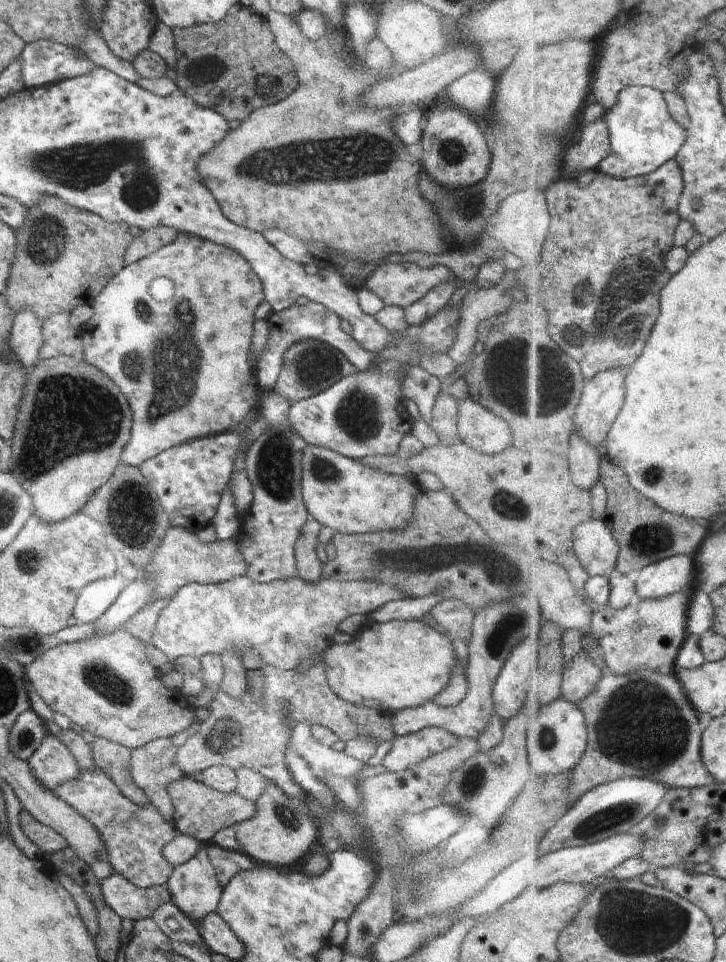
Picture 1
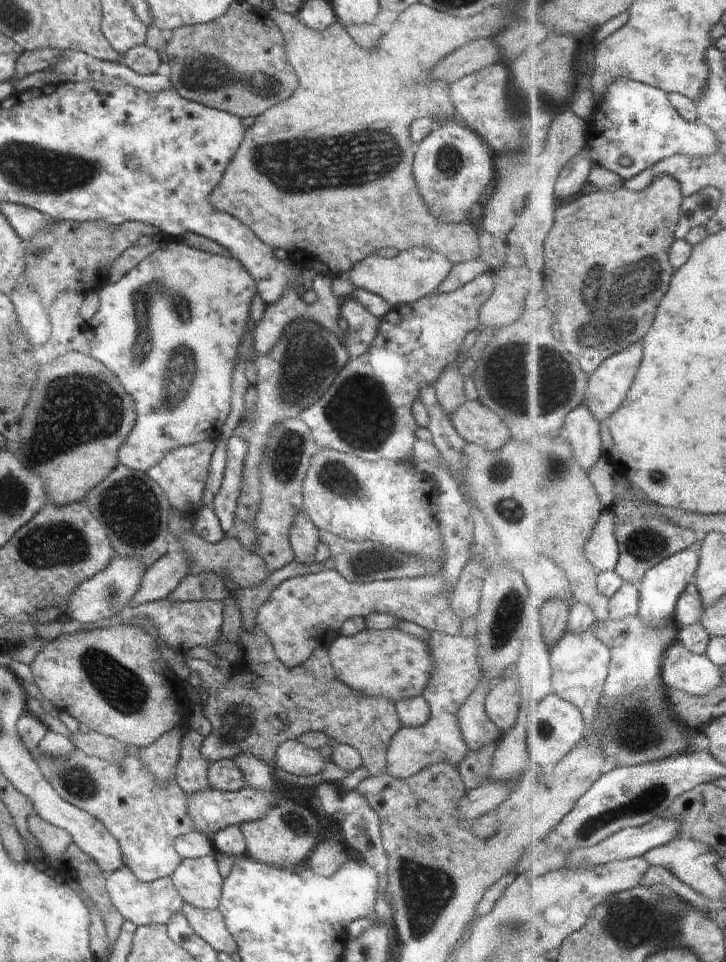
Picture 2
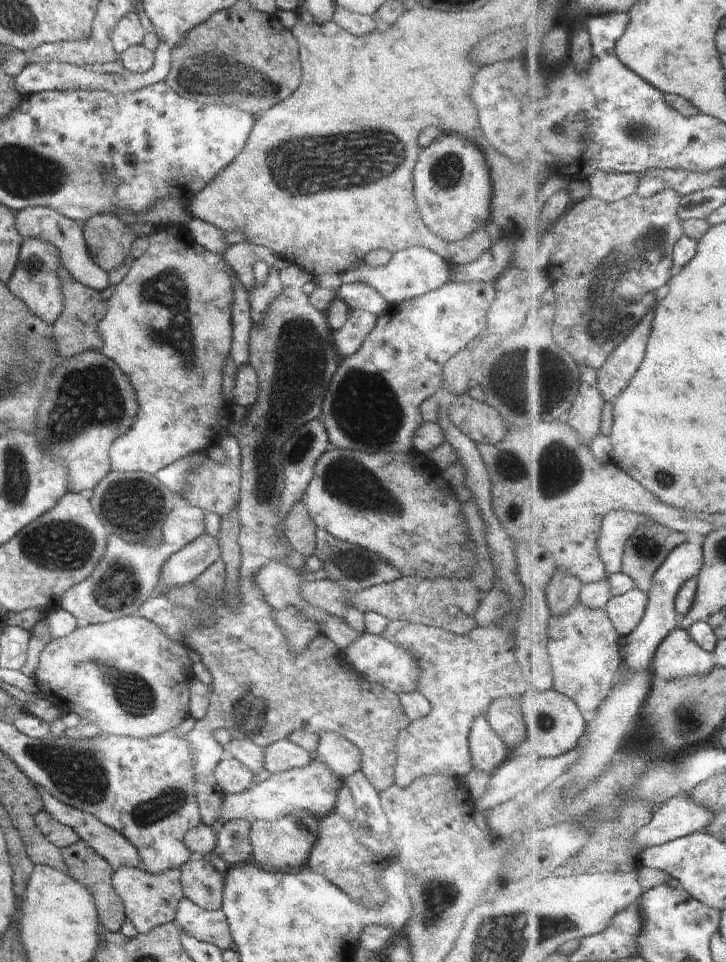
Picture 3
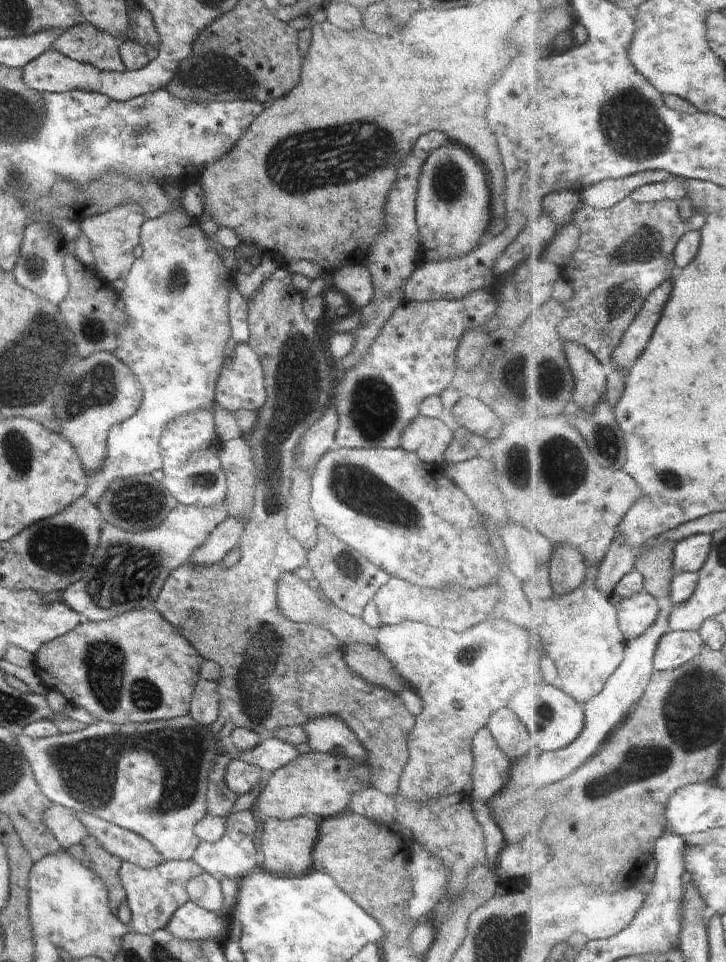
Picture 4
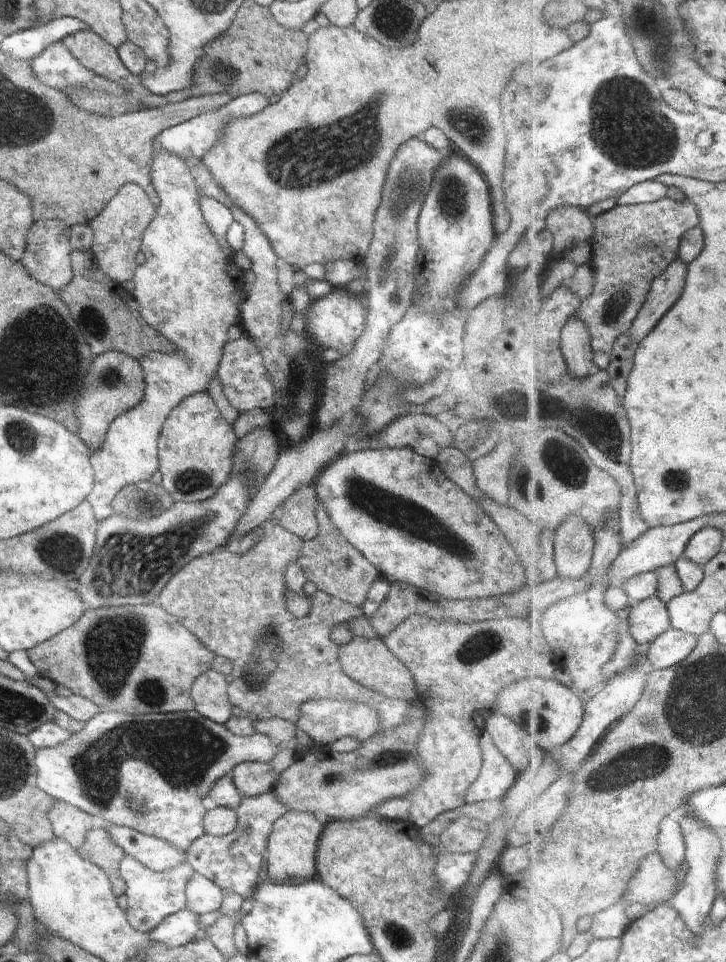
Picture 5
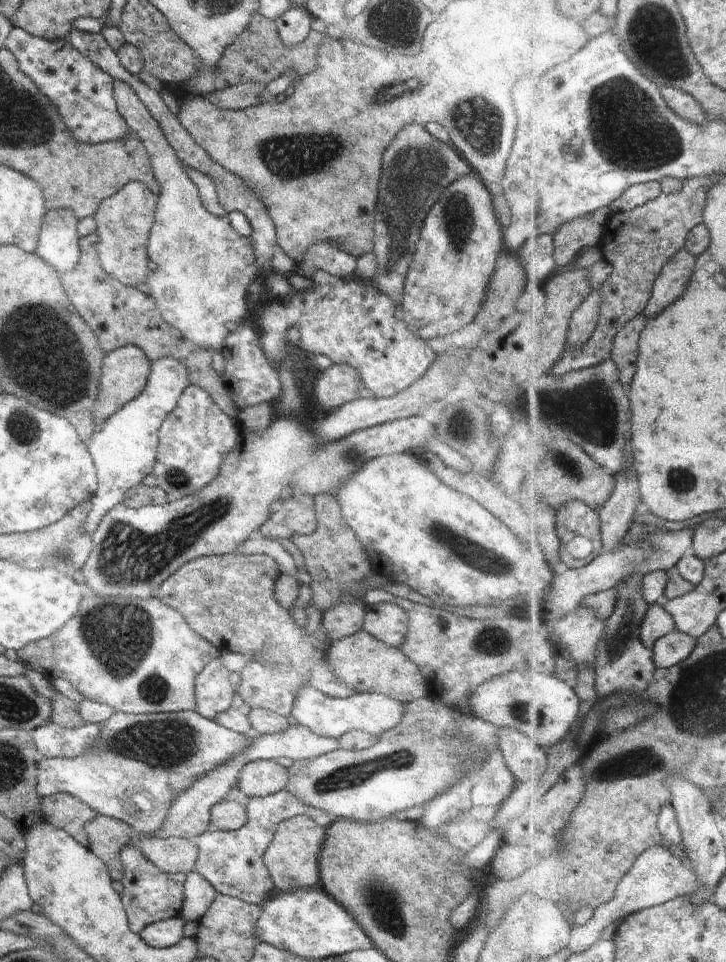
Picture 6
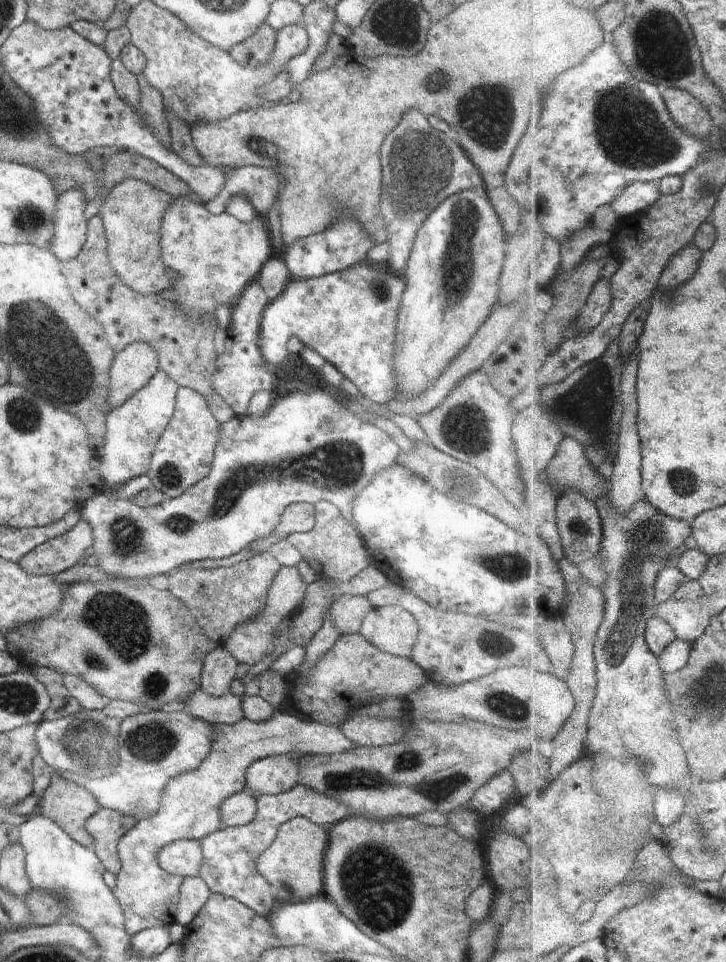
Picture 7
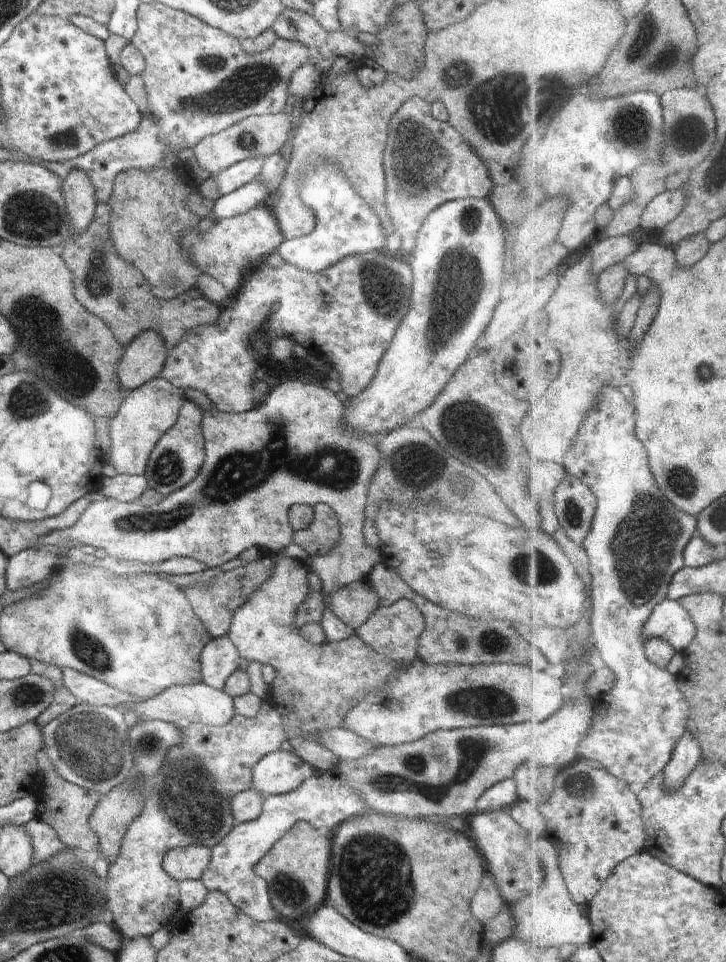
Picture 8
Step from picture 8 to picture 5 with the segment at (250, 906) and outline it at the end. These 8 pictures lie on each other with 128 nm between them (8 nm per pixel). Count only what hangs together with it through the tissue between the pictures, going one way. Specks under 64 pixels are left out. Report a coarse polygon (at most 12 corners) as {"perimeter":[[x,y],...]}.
{"perimeter":[[272,790],[244,799],[236,829],[205,833],[185,854],[196,873],[250,898],[272,826]]}

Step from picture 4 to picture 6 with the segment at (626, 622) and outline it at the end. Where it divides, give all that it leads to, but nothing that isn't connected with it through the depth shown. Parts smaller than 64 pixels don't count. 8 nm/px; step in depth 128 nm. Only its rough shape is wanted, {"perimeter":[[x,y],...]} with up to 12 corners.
{"perimeter":[[658,602],[650,609],[641,634],[646,646],[676,632],[674,615]]}

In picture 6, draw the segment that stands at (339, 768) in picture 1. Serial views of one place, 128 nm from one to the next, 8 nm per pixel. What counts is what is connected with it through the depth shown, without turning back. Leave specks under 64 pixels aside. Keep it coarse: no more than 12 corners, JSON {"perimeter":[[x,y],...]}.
{"perimeter":[[194,711],[102,723],[78,758],[37,765],[72,794],[147,835],[246,736]]}

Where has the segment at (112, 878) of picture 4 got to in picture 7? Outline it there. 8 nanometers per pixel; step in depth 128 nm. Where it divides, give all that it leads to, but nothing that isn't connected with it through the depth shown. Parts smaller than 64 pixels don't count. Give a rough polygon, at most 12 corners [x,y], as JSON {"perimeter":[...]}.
{"perimeter":[[101,808],[85,822],[93,851],[117,876],[118,841],[137,823]]}

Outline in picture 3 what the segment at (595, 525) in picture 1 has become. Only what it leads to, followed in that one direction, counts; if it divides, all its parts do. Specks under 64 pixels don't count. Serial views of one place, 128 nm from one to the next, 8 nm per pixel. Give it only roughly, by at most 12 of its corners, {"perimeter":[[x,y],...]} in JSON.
{"perimeter":[[616,511],[602,527],[607,572],[622,573],[626,544],[648,521]]}

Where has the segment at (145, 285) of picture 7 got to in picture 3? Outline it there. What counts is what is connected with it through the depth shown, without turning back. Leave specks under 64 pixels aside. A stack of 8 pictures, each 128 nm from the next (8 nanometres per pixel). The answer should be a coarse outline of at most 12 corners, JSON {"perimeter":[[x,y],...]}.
{"perimeter":[[117,214],[82,224],[92,262],[107,273],[131,256],[136,236]]}

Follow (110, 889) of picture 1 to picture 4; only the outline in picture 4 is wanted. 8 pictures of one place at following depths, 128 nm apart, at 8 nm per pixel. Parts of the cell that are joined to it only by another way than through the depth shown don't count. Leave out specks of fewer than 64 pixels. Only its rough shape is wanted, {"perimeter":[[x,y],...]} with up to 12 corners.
{"perimeter":[[192,859],[151,869],[121,862],[132,931],[166,927],[189,901]]}

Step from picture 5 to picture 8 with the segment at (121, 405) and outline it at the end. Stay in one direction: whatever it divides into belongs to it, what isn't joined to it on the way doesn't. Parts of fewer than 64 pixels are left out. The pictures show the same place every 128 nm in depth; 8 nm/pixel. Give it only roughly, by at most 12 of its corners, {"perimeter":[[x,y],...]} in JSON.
{"perimeter":[[141,331],[118,363],[122,391],[160,376],[167,349],[158,332]]}

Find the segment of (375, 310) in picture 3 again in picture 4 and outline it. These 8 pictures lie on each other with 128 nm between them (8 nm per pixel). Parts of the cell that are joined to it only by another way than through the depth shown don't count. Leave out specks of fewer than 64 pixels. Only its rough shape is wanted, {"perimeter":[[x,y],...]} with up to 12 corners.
{"perimeter":[[362,264],[332,274],[332,287],[358,310],[374,298],[372,276]]}

